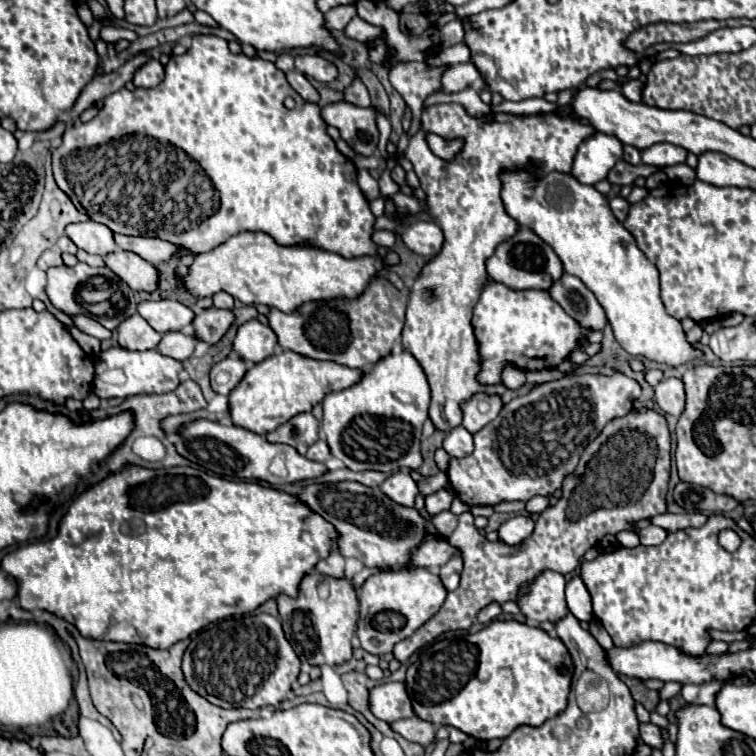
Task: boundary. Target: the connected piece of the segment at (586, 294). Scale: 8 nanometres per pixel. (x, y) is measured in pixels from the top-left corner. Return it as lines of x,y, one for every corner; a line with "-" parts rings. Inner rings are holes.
563,274
553,288
549,288
551,298
561,304
561,308
571,314
581,326
591,328
591,330
601,330
607,322
603,308
599,306
597,298
581,280
577,280
571,274

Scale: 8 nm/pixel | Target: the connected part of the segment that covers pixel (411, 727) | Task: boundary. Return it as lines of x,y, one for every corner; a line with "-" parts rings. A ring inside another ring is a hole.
417,716
395,720
391,728
409,742
417,742
421,746
429,746
433,742
433,726

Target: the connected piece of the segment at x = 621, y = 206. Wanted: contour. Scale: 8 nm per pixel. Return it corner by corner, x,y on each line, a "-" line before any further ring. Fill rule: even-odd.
615,196
615,198
609,202
609,206
611,206
611,210
613,210
615,218
617,218
619,222
625,222
625,216
629,214
631,204
629,204
629,202
627,202
623,196

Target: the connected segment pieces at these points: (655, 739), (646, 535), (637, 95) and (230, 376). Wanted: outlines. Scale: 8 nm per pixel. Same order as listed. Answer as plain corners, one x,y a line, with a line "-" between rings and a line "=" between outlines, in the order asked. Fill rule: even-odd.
641,724
639,726
639,732
641,732
641,740
651,746
651,748
661,748
663,746
663,738
661,738
661,732
655,724
=
647,526
643,530
639,530
639,538
641,538
641,544
643,546
659,546
665,538
667,538
667,532
659,526
=
625,80
621,86
621,92
631,102
641,102
641,88
643,88
641,80
=
227,356
211,368
211,388
217,394
229,394
245,376
247,364
237,356

